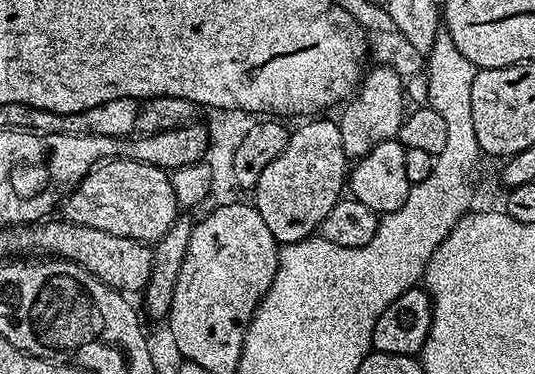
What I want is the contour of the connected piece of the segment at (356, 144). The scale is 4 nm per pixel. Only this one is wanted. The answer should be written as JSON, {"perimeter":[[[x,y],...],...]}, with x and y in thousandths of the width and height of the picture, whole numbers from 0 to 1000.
{"perimeter":[[[701,171],[695,179],[695,187],[692,179],[680,195],[667,233],[667,259],[639,286],[641,307],[630,316],[637,385],[656,428],[679,422],[697,396],[705,396],[705,385],[733,377],[744,361],[757,313],[757,209],[729,176]]]}

